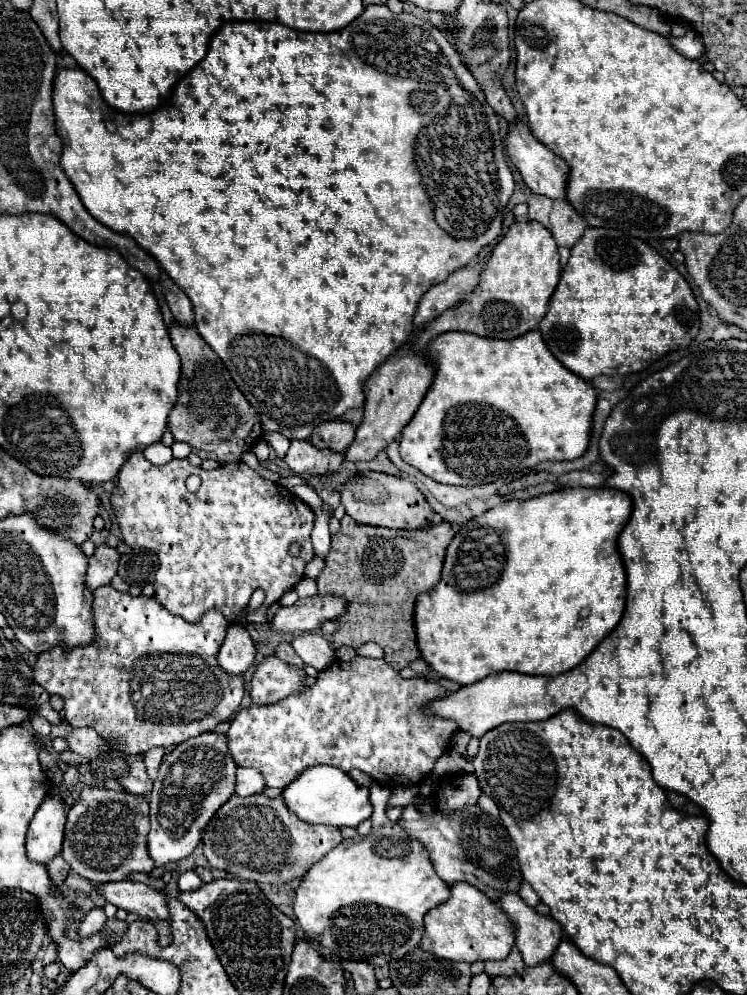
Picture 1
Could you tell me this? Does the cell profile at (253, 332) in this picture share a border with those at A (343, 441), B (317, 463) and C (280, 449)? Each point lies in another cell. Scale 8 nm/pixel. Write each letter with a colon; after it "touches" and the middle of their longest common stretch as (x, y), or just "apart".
A: touches (320, 424)
B: touches (299, 439)
C: touches (279, 433)

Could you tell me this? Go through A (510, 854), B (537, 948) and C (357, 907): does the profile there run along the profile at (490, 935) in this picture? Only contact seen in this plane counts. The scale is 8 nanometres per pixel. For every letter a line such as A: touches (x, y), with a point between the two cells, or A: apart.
A: touches (477, 889)
B: touches (510, 920)
C: touches (430, 910)

